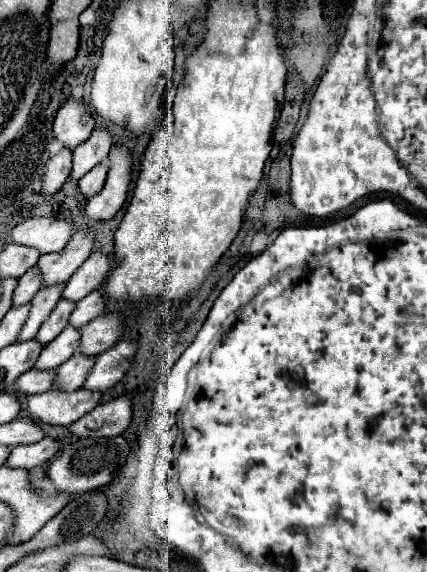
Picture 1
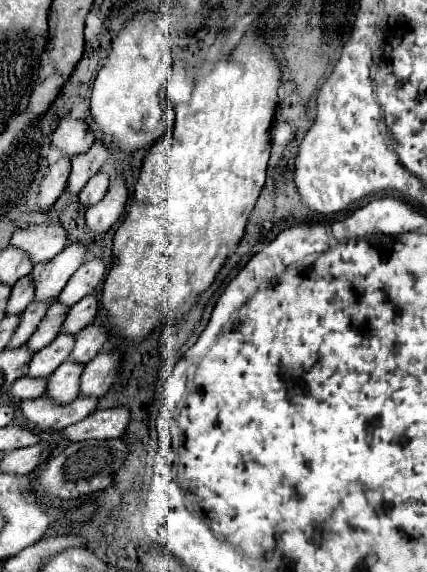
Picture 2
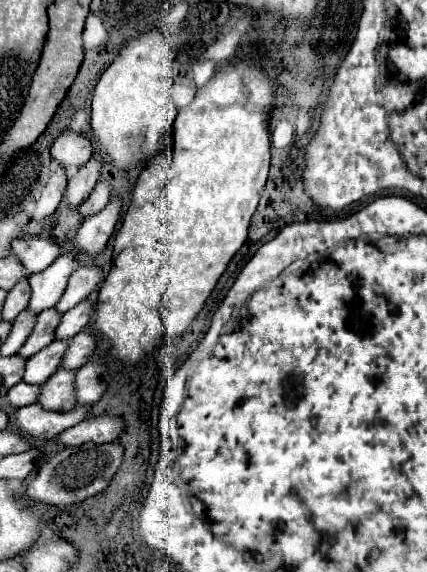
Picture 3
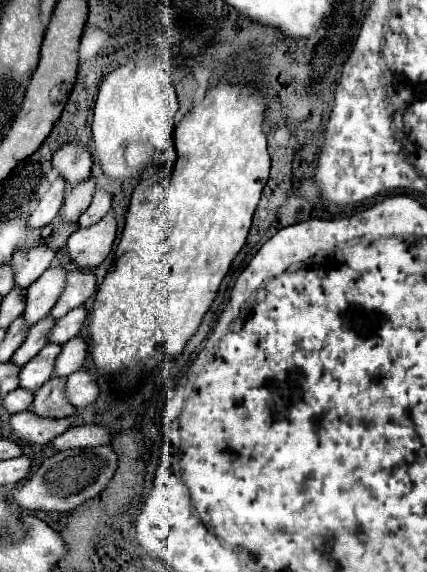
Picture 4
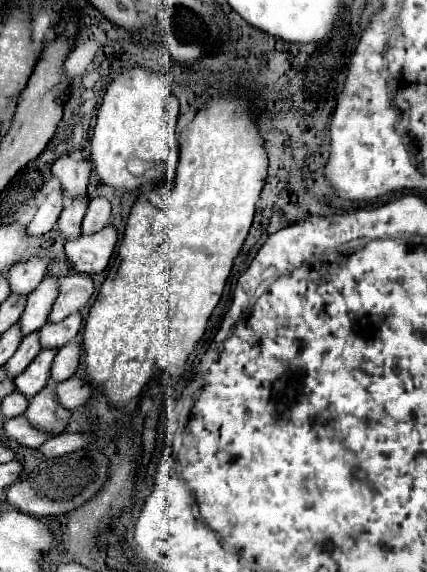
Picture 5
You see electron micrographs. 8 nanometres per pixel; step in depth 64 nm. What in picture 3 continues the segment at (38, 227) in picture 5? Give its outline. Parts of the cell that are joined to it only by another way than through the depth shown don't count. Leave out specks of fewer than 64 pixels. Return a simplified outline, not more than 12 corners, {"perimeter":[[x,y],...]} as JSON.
{"perimeter":[[64,168],[54,170],[42,190],[34,220],[44,220],[56,212],[68,176]]}

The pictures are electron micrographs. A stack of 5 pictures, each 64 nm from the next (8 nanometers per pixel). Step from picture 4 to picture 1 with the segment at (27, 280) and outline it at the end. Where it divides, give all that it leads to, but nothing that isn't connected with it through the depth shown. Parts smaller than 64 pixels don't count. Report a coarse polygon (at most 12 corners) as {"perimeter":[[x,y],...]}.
{"perimeter":[[28,218],[10,230],[14,244],[60,252],[72,224]]}

